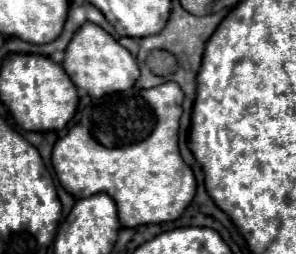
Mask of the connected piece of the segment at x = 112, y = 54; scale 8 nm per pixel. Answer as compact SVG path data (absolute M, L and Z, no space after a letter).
M84 23L76 31L70 45L66 47L66 57L62 61L62 67L64 71L68 71L68 77L76 83L76 87L88 92L94 99L100 99L116 91L126 91L140 77L140 69L130 51L124 49L112 35L108 35L102 27L94 23Z

